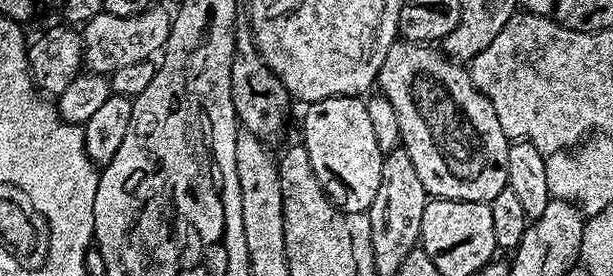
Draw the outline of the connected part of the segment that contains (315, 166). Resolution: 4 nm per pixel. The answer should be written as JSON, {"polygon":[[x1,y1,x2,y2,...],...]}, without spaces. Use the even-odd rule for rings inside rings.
{"polygon":[[329,96,305,105,306,113,302,116,302,138,300,144,306,148,312,170,319,180,327,198,342,213,369,213,380,186,383,152,376,146,376,133,372,131,372,122,368,119,366,100,356,96]]}

